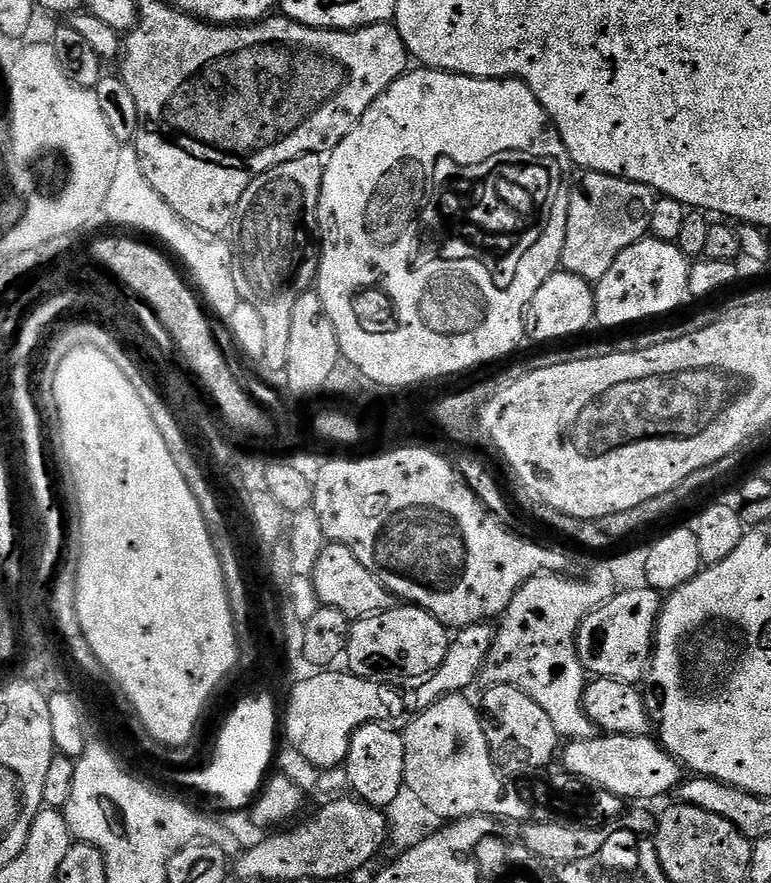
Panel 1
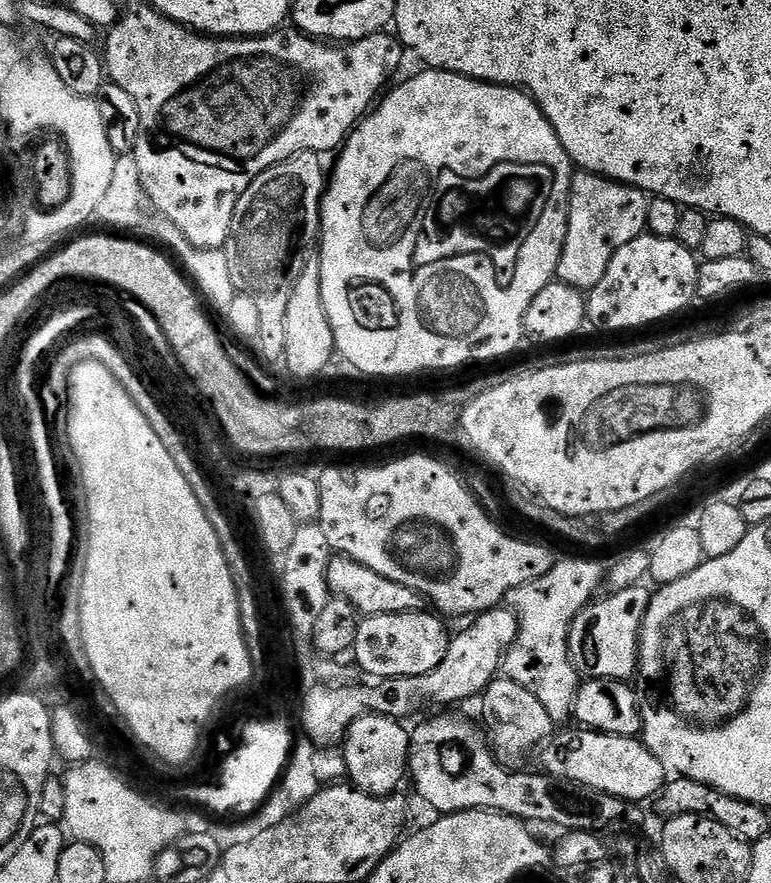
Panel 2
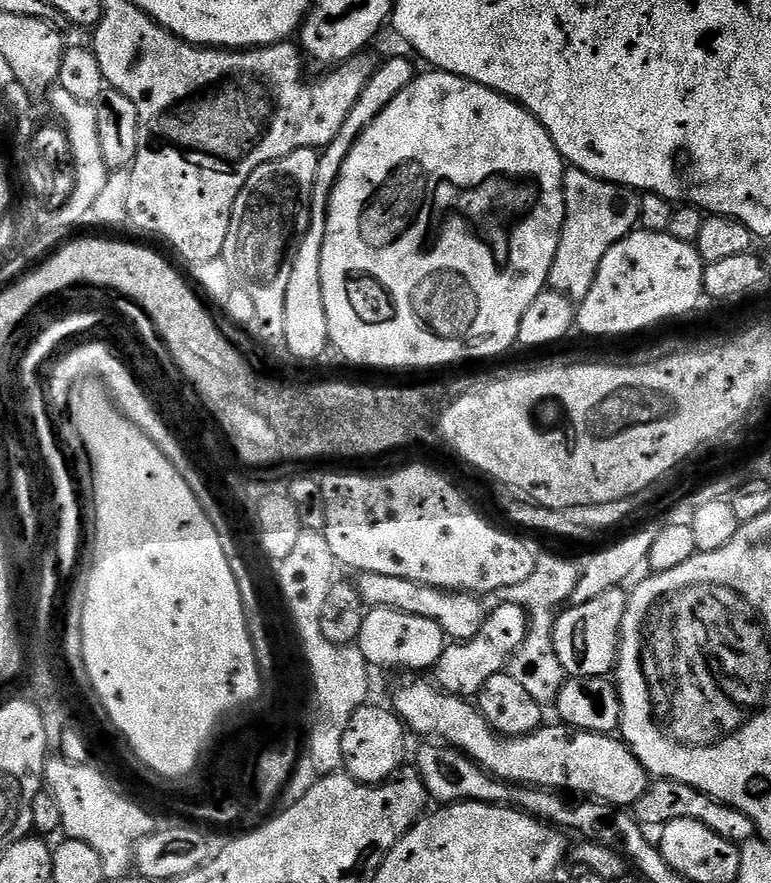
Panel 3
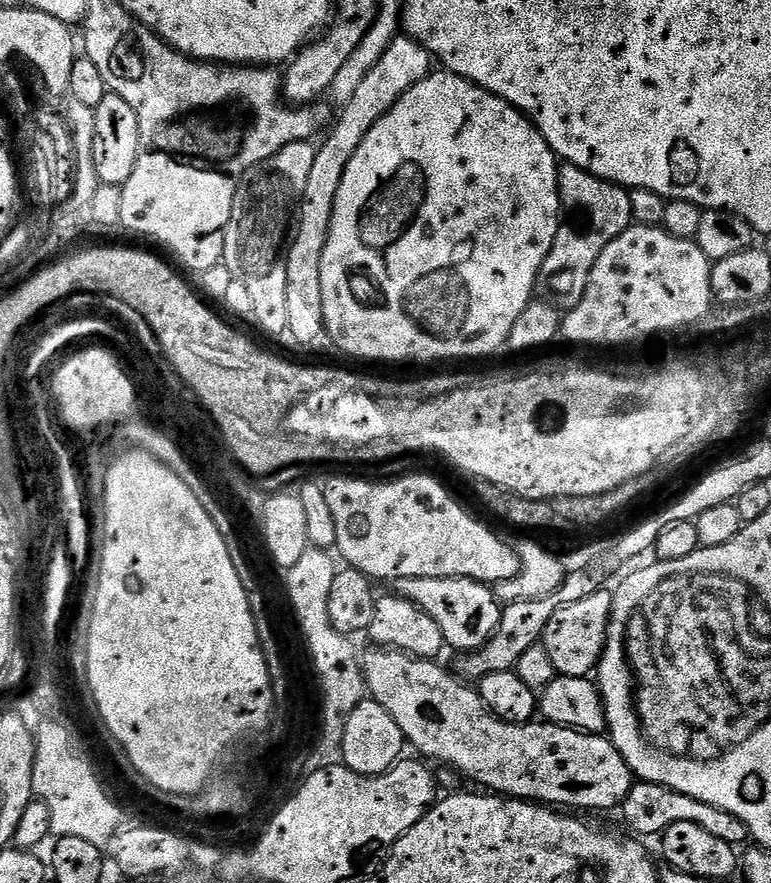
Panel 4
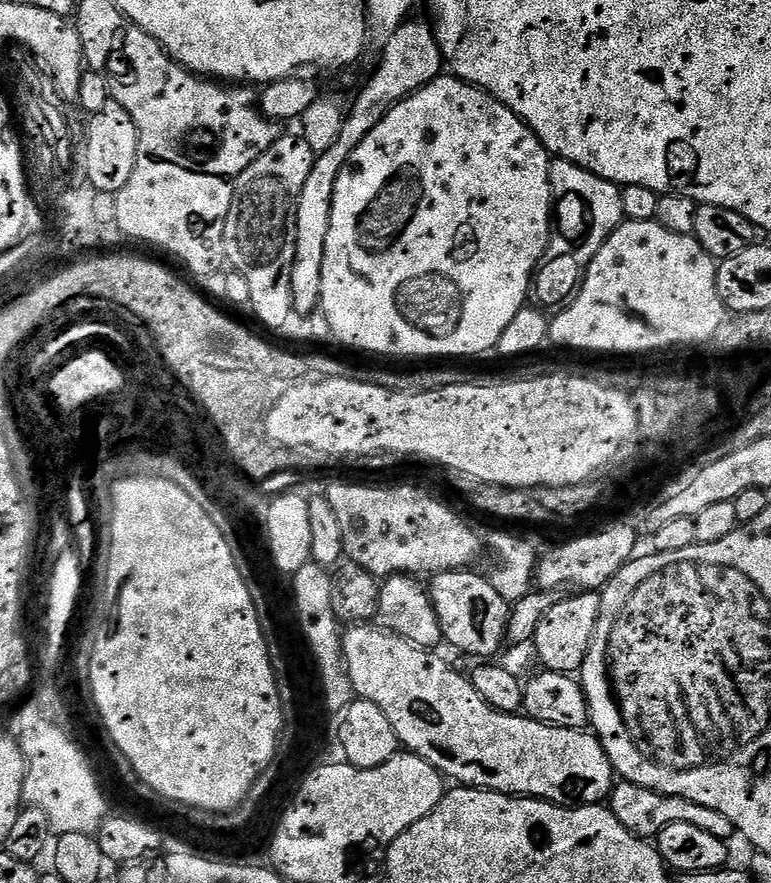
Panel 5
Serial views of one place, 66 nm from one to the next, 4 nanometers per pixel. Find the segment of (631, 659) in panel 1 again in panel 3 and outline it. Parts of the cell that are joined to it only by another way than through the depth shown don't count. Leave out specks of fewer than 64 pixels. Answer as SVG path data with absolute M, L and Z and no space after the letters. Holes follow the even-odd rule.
M618 587L585 604L572 604L557 615L554 652L569 677L604 678L615 669L616 653L620 650L620 627L627 606L628 592Z

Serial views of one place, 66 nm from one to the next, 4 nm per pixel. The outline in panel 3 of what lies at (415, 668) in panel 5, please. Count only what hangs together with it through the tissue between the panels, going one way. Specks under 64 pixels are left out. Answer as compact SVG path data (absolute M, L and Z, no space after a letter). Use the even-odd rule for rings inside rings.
M412 678L409 684L404 684L397 690L396 704L394 703L396 715L418 735L435 738L437 741L460 749L464 755L469 756L474 763L498 780L503 780L512 786L539 786L545 790L569 788L572 792L581 792L584 795L581 797L613 806L625 806L624 804L635 806L638 798L642 798L642 794L648 788L650 777L647 770L642 766L642 762L638 762L638 758L623 739L615 735L581 732L567 726L559 726L560 728L541 726L528 736L501 736L488 725L479 707L471 699L452 696L431 679L428 679L429 681L420 679L424 678Z

